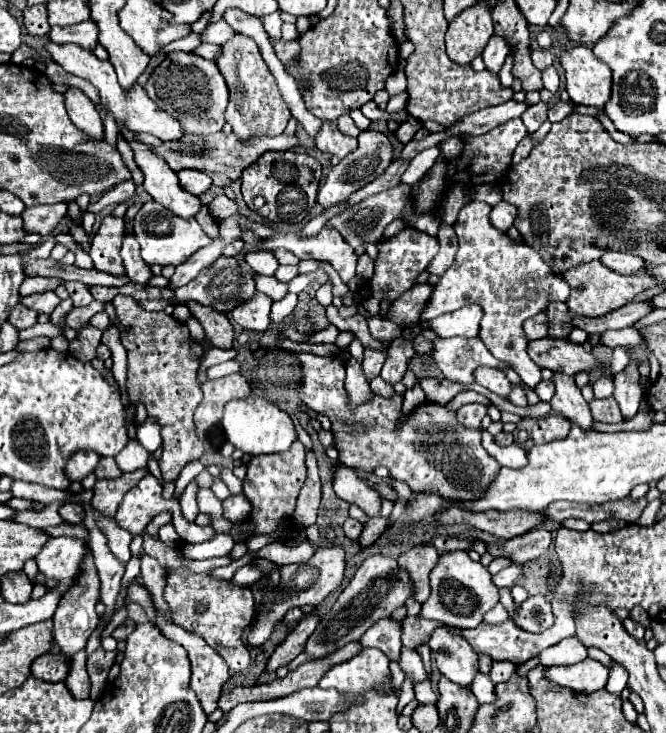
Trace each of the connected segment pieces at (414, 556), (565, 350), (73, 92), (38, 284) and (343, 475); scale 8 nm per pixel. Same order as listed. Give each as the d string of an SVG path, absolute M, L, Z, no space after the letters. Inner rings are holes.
M428 542L412 546L410 550L402 552L398 558L398 566L410 572L410 578L412 578L414 590L416 590L414 598L418 602L424 602L430 596L428 574L436 560L438 560L438 550L434 550L434 546L430 546Z
M540 338L528 342L530 358L548 370L558 370L568 376L574 376L582 371L591 372L599 367L592 353L587 352L583 345L574 344L568 338Z
M70 88L64 98L68 116L74 126L78 126L78 130L82 130L90 140L100 142L104 138L104 124L94 102L90 102L90 98L80 88Z
M26 277L19 288L22 297L55 290L63 281L59 278Z
M340 466L334 476L334 492L336 496L348 500L350 504L356 504L368 518L378 518L380 508L382 508L382 498L380 494L366 486L352 468Z

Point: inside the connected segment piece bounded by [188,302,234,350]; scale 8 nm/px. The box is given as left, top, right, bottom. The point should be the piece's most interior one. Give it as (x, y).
(219, 332)

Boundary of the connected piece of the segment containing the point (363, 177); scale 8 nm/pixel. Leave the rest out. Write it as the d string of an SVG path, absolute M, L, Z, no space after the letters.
M376 130L360 132L358 148L352 154L348 154L346 158L342 158L336 166L332 166L332 170L330 170L330 174L326 178L326 184L318 192L318 202L322 204L322 208L344 202L354 190L366 186L376 176L380 176L388 168L388 164L392 160L394 160L394 150L392 150L392 144L390 144L390 140L388 140L388 136L384 132L376 132Z

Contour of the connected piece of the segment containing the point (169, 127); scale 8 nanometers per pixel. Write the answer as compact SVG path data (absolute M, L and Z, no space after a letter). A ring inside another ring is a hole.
M46 42L46 50L50 52L52 60L58 62L66 72L88 80L98 90L100 104L104 106L104 110L108 110L116 118L116 122L124 124L128 130L132 130L132 132L148 132L148 134L154 134L160 140L174 140L174 138L182 136L180 122L176 118L172 118L170 114L162 114L162 110L148 98L146 90L138 82L130 90L120 86L110 60L98 60L92 52L88 52L88 50L80 48L80 46L74 46L74 44Z

